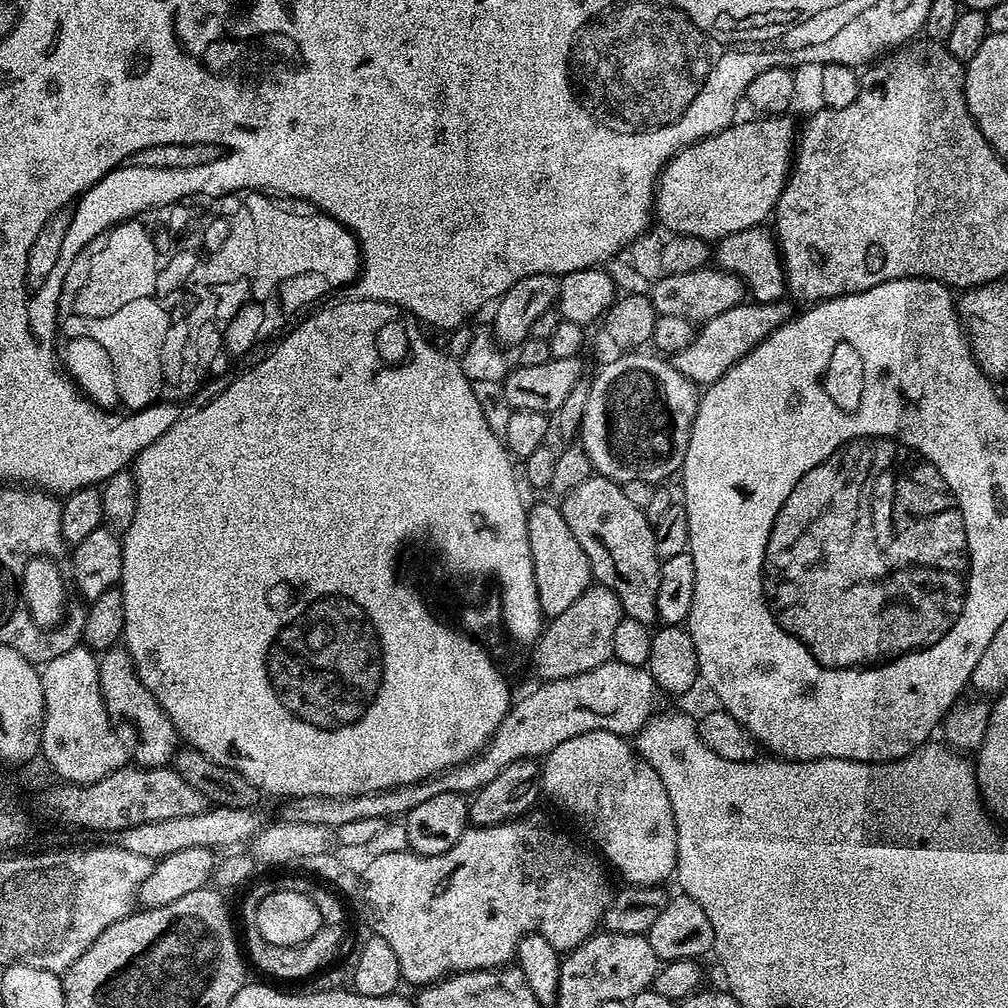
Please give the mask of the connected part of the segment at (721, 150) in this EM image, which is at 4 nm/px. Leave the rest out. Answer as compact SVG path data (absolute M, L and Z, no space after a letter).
M789 115L777 116L758 116L750 120L735 121L730 127L724 128L714 136L708 136L704 140L698 140L693 144L685 145L675 155L668 160L660 172L660 177L656 184L656 193L653 196L653 211L657 221L668 230L669 233L681 236L700 237L709 242L724 237L726 234L737 233L738 230L759 227L764 218L773 213L776 202L781 196L785 182L788 180L788 174L791 172L791 163L794 159L794 149L796 141L796 125L788 118Z

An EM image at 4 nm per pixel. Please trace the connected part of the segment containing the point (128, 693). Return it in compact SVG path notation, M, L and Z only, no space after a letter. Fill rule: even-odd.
M122 646L108 648L102 652L99 662L98 682L108 716L121 729L129 728L130 731L136 732L136 741L131 741L130 744L131 759L142 768L162 768L171 765L178 752L176 727L174 722L170 722L162 706L158 706L154 694L150 694L150 690L142 686L128 651Z

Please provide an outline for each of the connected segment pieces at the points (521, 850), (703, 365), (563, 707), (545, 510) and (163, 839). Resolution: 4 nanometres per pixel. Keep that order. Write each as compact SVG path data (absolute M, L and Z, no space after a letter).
M533 810L525 815L517 816L515 820L507 820L485 828L468 826L450 850L437 856L420 856L411 850L378 854L373 855L369 859L369 864L362 868L362 899L364 898L368 903L368 912L372 915L371 931L378 938L383 938L394 949L394 955L398 957L400 978L405 985L427 986L458 972L477 972L487 968L502 968L511 965L520 945L520 939L523 936L529 936L532 932L546 938L546 942L550 942L550 946L558 950L571 950L577 948L597 931L598 925L604 919L605 909L610 903L608 876L604 873L605 865L595 855L592 857L586 849L579 848L566 833L559 832L546 817L539 816L538 813L539 811Z
M775 300L769 304L745 302L718 314L718 318L710 318L706 323L699 325L693 335L690 346L686 350L678 350L670 360L677 370L686 378L690 378L697 386L707 386L718 382L726 370L730 370L754 346L758 346L774 330L778 330L790 319L787 303Z
M615 658L594 670L586 670L586 674L549 680L539 686L541 688L534 689L521 699L519 697L513 703L508 709L506 718L499 724L498 730L479 755L458 765L458 792L475 793L492 782L510 763L521 759L543 758L554 750L554 746L562 746L562 742L567 742L570 738L578 738L578 734L613 732L625 738L635 737L640 727L657 711L658 689L647 667L627 665Z
M536 503L528 510L528 537L530 538L530 558L534 558L534 582L538 586L538 602L545 617L562 614L574 603L574 598L582 594L593 583L592 567L582 554L582 546L574 542L566 518L562 518L555 503Z
M212 806L198 814L190 814L182 818L166 818L166 822L142 822L142 826L130 826L118 833L118 843L121 848L131 850L133 854L142 854L142 858L150 858L154 862L159 862L164 857L187 848L226 850L231 846L239 845L236 844L239 840L251 841L258 831L256 814L251 808Z

